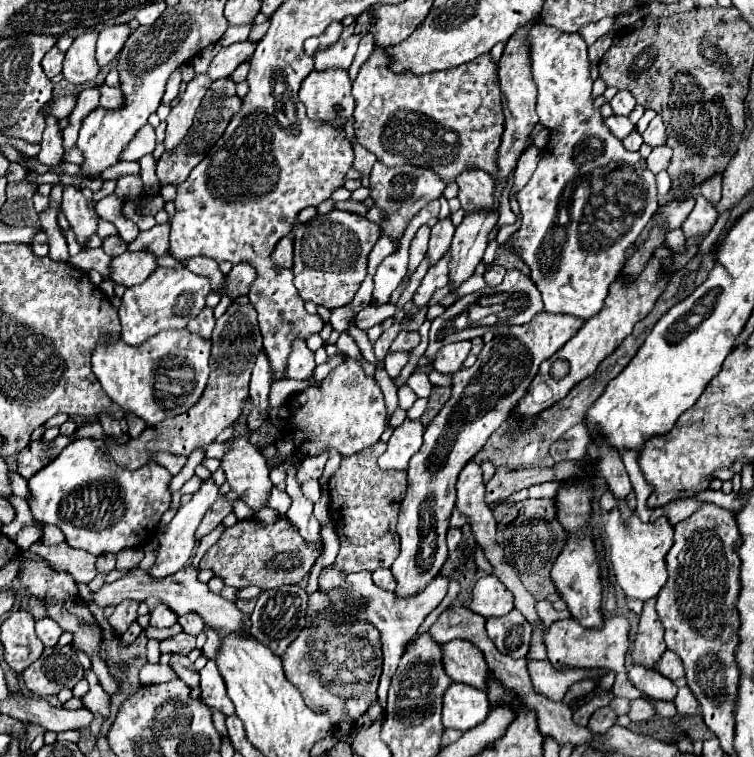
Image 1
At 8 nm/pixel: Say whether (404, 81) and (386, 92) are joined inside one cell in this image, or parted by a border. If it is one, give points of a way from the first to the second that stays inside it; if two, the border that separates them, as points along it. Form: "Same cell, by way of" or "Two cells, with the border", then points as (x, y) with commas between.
Same cell, by way of (393, 81)

